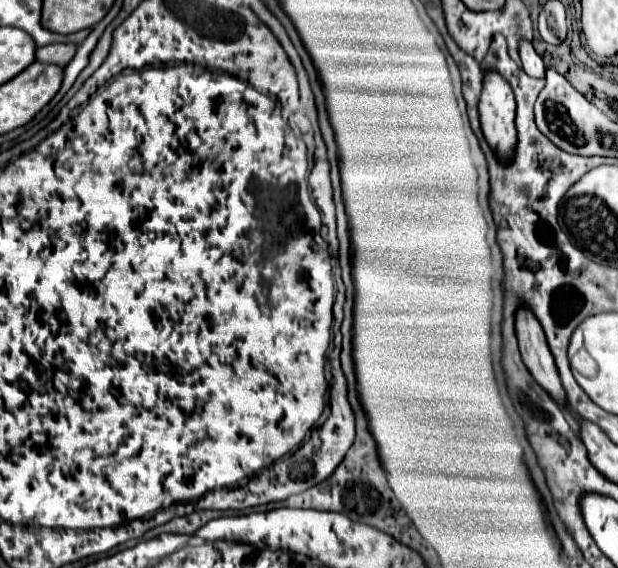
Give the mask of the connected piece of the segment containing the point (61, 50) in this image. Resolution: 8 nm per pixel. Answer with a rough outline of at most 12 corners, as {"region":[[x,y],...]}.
{"region":[[75,44],[37,48],[37,60],[65,66],[77,52]]}

